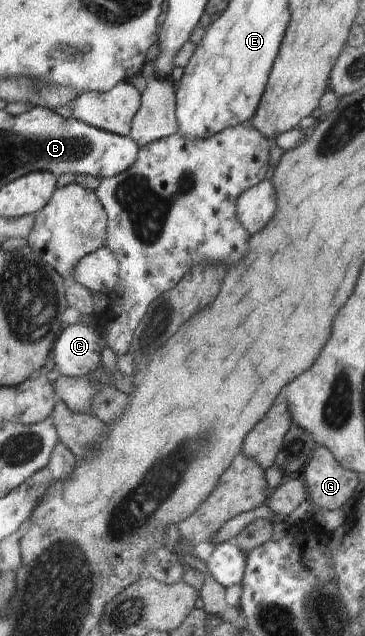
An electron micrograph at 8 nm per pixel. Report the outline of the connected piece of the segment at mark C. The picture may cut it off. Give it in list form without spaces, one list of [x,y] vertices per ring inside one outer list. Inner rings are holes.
[[[87,324],[67,326],[55,344],[50,366],[67,377],[89,375],[101,363],[100,340],[99,334]]]

